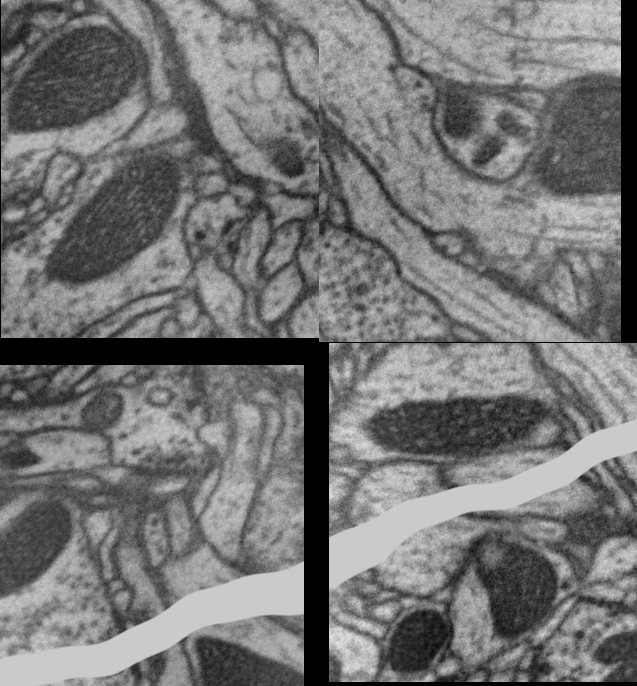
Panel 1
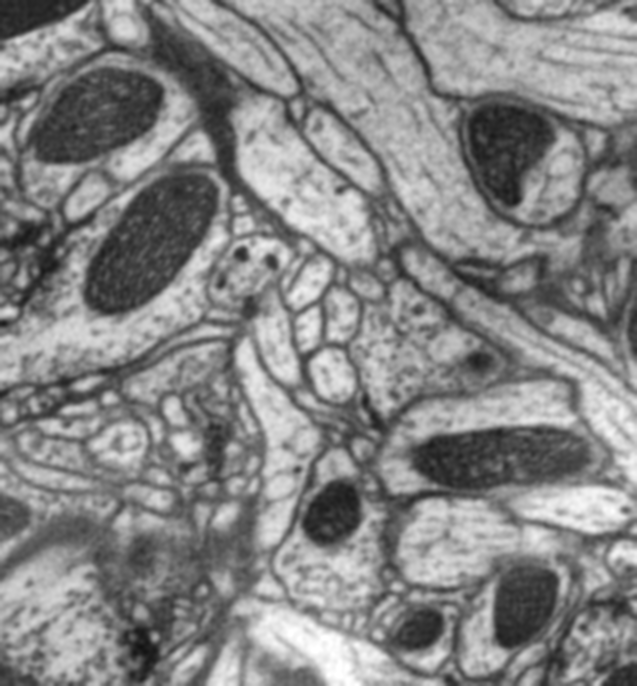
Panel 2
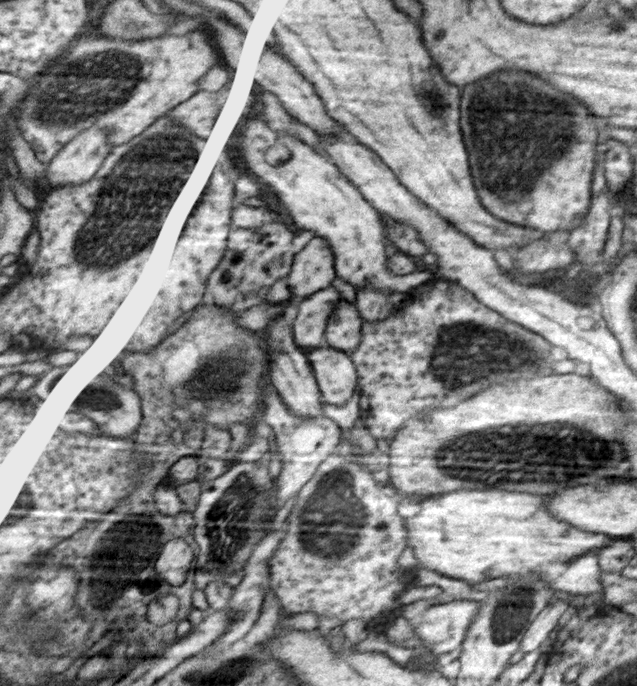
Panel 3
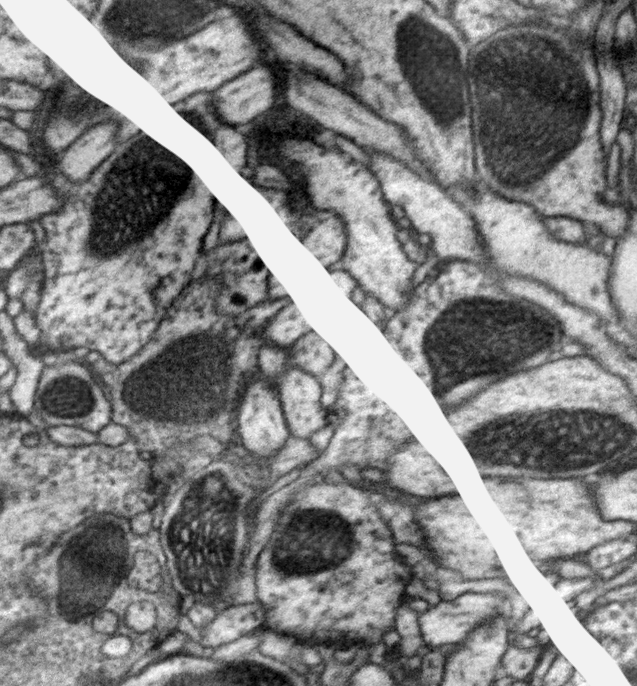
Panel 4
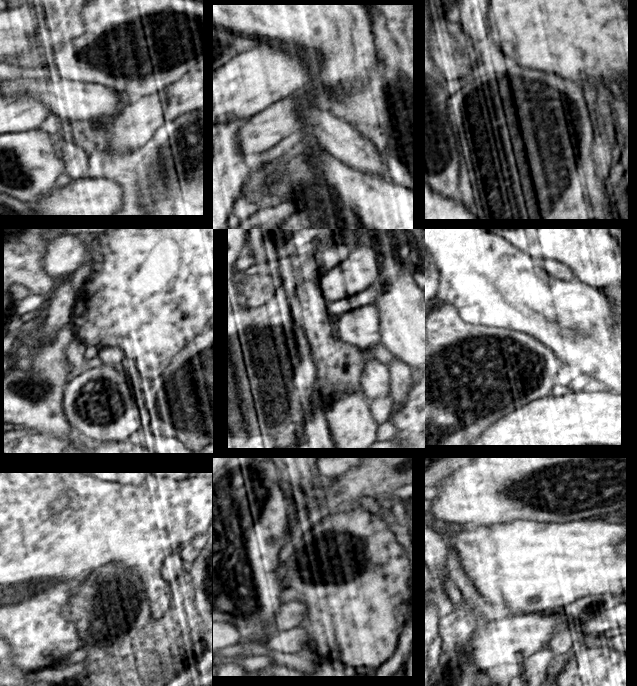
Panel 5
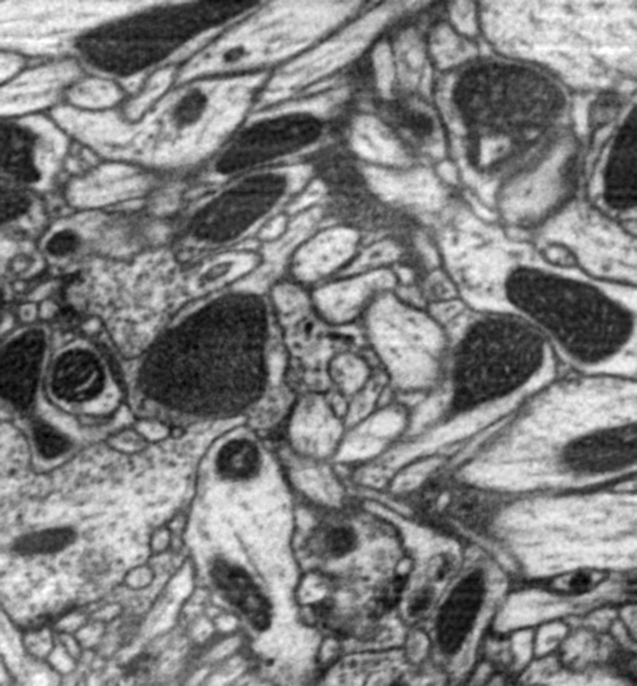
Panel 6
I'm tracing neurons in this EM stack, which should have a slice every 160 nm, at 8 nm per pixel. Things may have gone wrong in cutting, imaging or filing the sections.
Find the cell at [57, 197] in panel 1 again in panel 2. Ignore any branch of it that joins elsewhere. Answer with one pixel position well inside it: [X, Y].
[97, 188]

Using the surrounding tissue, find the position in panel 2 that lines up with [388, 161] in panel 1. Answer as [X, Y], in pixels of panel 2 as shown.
[425, 198]

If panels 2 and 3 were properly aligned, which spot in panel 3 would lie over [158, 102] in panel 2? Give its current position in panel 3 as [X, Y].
[140, 79]

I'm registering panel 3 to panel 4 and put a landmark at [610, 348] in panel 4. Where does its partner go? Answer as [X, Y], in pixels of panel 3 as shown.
[611, 367]

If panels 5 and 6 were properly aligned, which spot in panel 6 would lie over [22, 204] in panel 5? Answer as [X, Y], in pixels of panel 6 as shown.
[12, 193]

